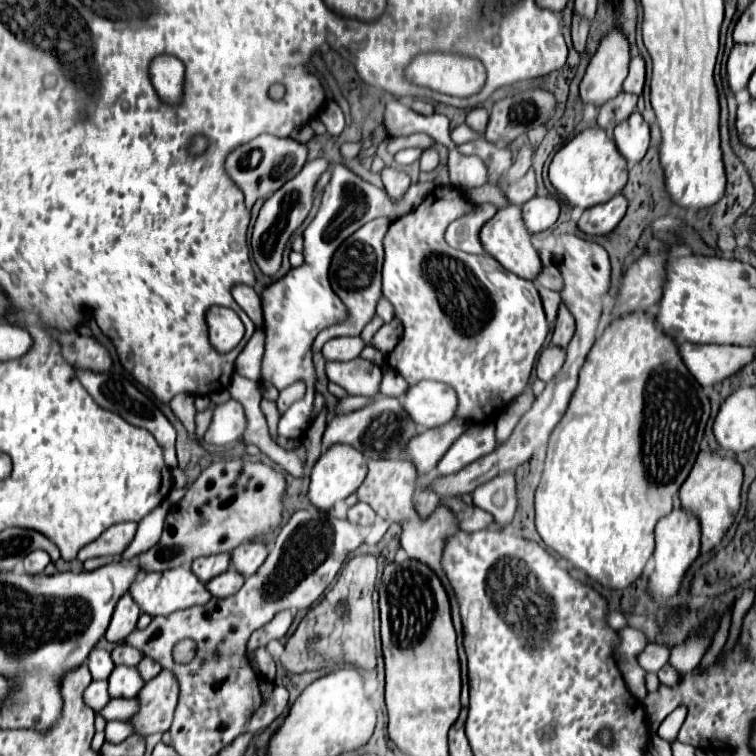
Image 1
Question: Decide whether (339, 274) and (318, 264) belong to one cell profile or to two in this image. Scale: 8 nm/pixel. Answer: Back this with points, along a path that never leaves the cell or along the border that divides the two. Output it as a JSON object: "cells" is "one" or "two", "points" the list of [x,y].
{"cells":"two","points":[[327,328],[346,318],[345,305],[339,300],[339,297],[336,297],[328,277],[333,254],[351,234],[354,234],[361,226],[364,226]]}

